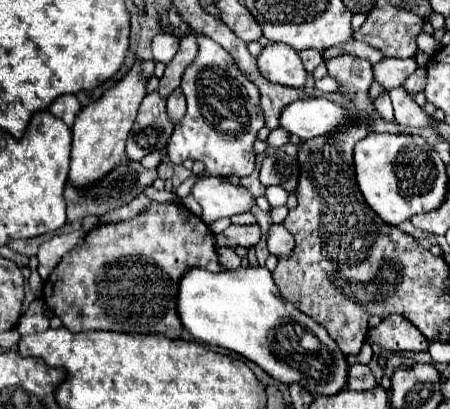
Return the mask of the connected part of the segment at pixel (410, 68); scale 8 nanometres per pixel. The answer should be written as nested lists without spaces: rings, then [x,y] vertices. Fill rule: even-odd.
[[[383,58],[379,64],[373,66],[373,76],[379,84],[383,84],[387,90],[401,86],[409,74],[417,70],[417,64],[413,58],[397,60],[397,58]]]

